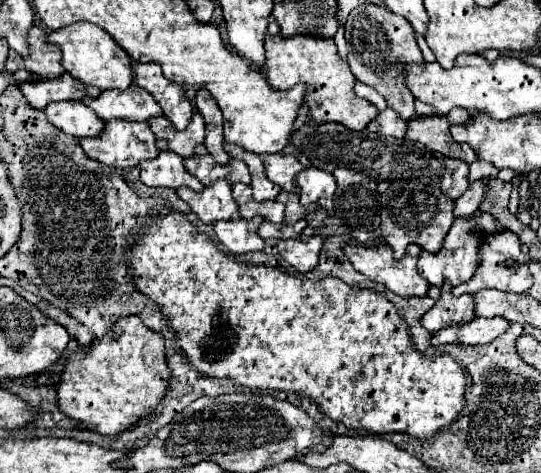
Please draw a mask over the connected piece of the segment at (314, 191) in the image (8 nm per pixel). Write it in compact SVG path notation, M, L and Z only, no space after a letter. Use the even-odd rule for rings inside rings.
M306 168L296 176L300 186L300 204L318 204L326 212L334 210L334 190L336 180L330 172L318 168Z

